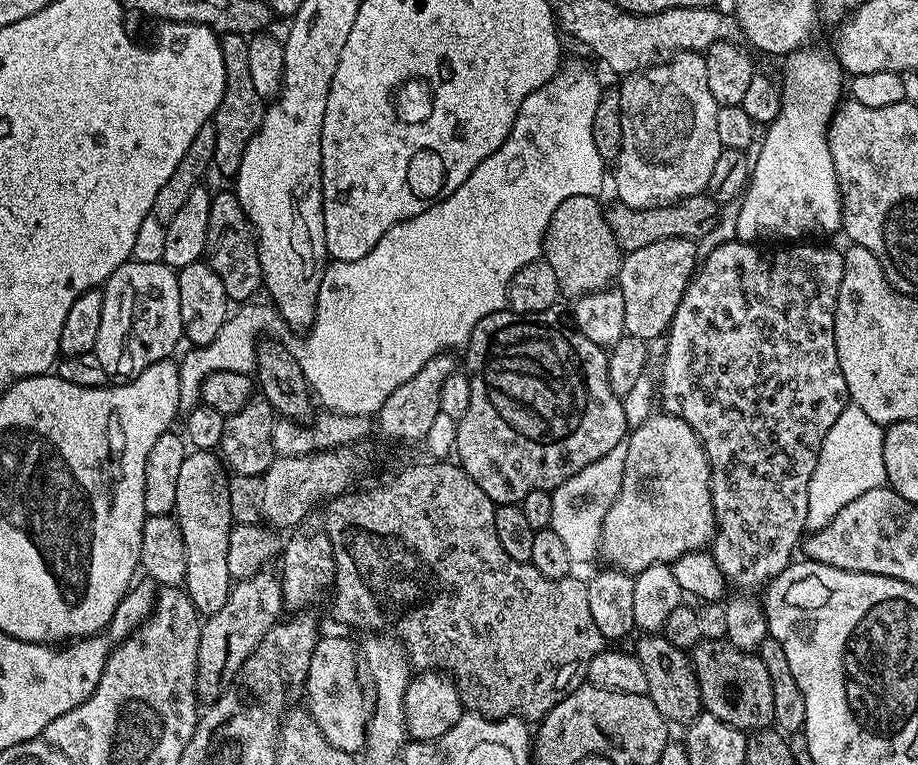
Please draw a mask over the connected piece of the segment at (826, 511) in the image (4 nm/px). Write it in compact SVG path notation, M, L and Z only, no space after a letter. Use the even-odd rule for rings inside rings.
M849 402L838 414L834 426L830 426L830 434L822 442L822 450L818 454L818 462L814 466L814 474L808 487L808 528L815 530L826 525L842 510L842 506L854 502L866 490L883 488L886 484L886 462L882 458L882 442L884 428L874 418L868 417L857 404Z

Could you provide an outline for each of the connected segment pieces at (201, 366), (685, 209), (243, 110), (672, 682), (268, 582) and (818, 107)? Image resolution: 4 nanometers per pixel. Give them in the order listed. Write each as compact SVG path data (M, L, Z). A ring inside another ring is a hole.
M244 302L240 308L231 313L228 321L218 330L214 342L201 348L192 346L187 350L180 365L180 408L187 410L196 407L200 400L200 387L210 374L218 370L234 370L235 372L251 373L256 366L256 346L261 339L260 332L264 332L274 320L274 308L271 303L256 304L257 302ZM260 336L260 337L259 337Z
M701 194L691 196L677 204L667 204L657 208L627 208L625 204L613 203L606 215L610 222L610 230L614 230L614 238L625 253L642 250L642 246L650 246L650 242L662 242L662 238L686 238L698 241L715 224L718 205L711 196Z
M225 32L220 36L222 66L226 66L226 90L222 94L216 115L210 121L216 128L212 163L215 171L220 171L228 178L234 178L238 174L238 166L242 166L242 154L246 154L250 138L254 138L259 130L266 107L265 97L258 94L258 89L254 87L254 77L250 74L248 41L249 37L233 32Z
M644 634L639 638L641 640L637 642L636 648L634 647L634 654L638 658L638 662L642 662L642 671L646 674L646 686L648 687L646 694L652 699L654 706L658 706L658 714L662 714L665 720L673 725L690 725L702 712L702 705L700 703L698 678L696 671L692 668L689 653L683 648L673 646L671 642L666 642L666 638L662 634Z
M261 570L244 580L235 581L222 608L201 623L196 663L196 694L201 701L217 700L238 674L242 662L250 658L254 646L262 642L266 630L281 619L284 599L280 581L275 571L268 571Z
M805 46L798 52L790 53L783 61L784 64L784 84L782 83L782 103L778 118L774 118L774 122L767 125L764 141L760 144L760 153L754 156L750 164L750 175L748 177L748 185L742 193L740 200L741 209L738 213L737 234L736 239L745 242L768 242L764 240L776 240L772 242L800 242L805 238L812 238L815 232L837 232L842 228L842 210L840 209L840 187L838 186L838 178L834 174L834 158L830 154L830 146L828 145L828 125L832 123L833 116L836 115L836 109L842 103L842 95L840 91L846 88L846 73L840 67L840 61L836 59L835 51L824 48L812 48L813 46Z

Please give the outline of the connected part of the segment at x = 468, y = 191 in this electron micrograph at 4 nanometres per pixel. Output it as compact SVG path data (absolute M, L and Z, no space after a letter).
M576 60L573 64L565 63L556 76L550 78L550 82L546 82L541 88L534 90L534 94L530 94L526 98L526 102L522 102L506 142L502 142L502 146L498 146L498 150L494 150L494 154L490 154L490 158L478 162L478 166L474 166L470 178L466 178L466 182L462 182L462 186L458 186L458 190L437 200L435 204L422 210L422 214L395 224L381 238L378 246L374 246L374 250L370 250L370 254L366 254L366 258L358 258L354 262L332 260L325 267L316 299L316 317L312 319L312 326L306 332L308 341L301 348L297 347L295 353L302 366L302 374L308 380L309 389L319 403L320 400L324 403L321 405L327 411L336 412L339 416L371 417L373 414L379 413L386 398L390 398L390 394L394 394L394 390L398 390L398 386L402 386L402 382L410 382L410 378L414 378L414 374L418 374L418 370L422 370L422 366L426 366L426 362L430 362L430 358L434 358L440 352L456 350L459 344L460 347L467 345L474 326L478 326L478 322L482 322L482 318L495 312L503 312L508 308L510 282L522 266L541 259L546 226L550 226L550 218L554 218L554 210L558 210L558 206L562 206L562 202L571 196L599 197L601 195L600 191L604 188L606 162L602 158L602 154L598 154L598 149L594 147L594 110L598 110L601 91L602 83L600 84L599 78L582 61Z

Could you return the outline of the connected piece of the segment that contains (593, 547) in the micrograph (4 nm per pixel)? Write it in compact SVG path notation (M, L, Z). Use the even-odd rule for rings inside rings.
M626 443L614 446L598 458L598 462L590 462L586 470L578 470L574 478L566 478L562 486L553 488L552 505L550 506L550 526L554 534L558 534L573 565L588 564L597 559L602 538L602 522L606 522L606 514L610 514L610 506L618 498L618 490L622 490L622 470L626 470Z

